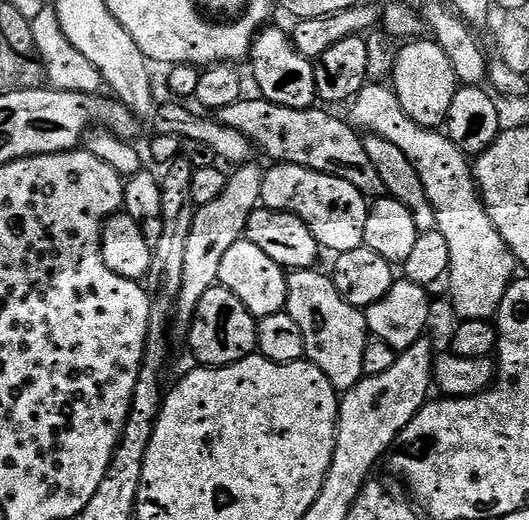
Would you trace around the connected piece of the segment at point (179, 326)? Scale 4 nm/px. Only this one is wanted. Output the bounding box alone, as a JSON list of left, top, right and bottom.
[172,161,264,338]

